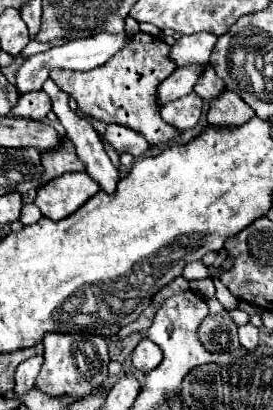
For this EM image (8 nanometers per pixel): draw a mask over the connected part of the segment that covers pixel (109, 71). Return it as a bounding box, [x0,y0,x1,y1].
[51,32,179,146]

